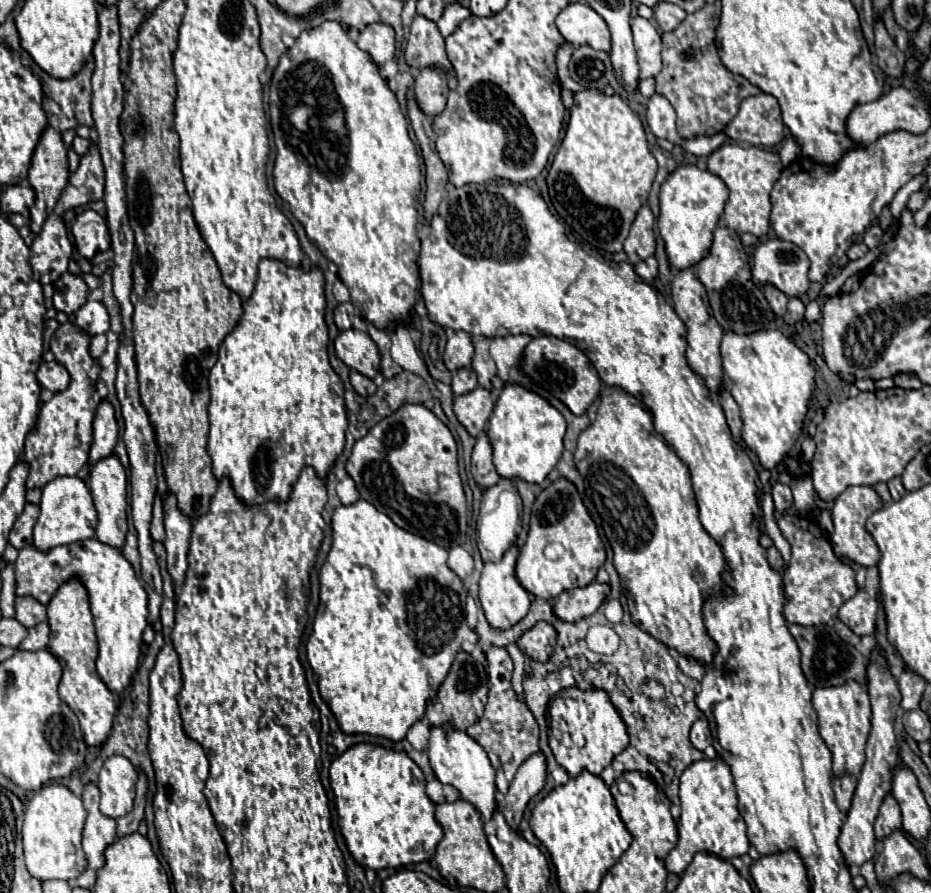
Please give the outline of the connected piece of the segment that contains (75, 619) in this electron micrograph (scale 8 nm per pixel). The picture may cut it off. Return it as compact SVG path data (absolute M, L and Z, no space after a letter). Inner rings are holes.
M72 578L72 580L66 580L64 584L60 584L56 594L52 596L52 600L48 604L48 624L42 622L42 624L30 628L26 640L22 640L22 644L18 648L26 650L26 652L38 652L48 646L48 650L60 660L62 670L64 670L62 680L60 680L60 698L78 716L86 744L98 746L108 738L108 734L112 730L116 702L114 702L114 694L104 686L104 682L100 680L100 676L96 672L98 646L96 646L94 622L92 622L92 614L90 614L88 592L78 578ZM48 634L50 634L50 644L48 644Z

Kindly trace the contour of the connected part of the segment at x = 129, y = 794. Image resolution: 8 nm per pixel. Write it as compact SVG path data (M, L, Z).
M112 756L104 762L98 778L100 812L110 818L122 818L132 810L138 774L128 758Z

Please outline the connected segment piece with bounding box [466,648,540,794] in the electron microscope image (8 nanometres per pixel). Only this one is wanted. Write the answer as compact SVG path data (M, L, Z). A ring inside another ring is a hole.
M504 648L488 650L488 704L484 716L466 730L466 734L476 740L488 754L496 770L498 792L506 792L512 778L516 776L522 762L526 762L534 752L538 752L538 724L524 702L518 700L512 688L512 658Z

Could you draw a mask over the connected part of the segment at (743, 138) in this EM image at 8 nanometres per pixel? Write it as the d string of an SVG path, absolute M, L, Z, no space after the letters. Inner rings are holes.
M758 94L742 100L738 114L724 128L724 134L736 142L752 146L776 146L784 138L778 100L770 94Z

